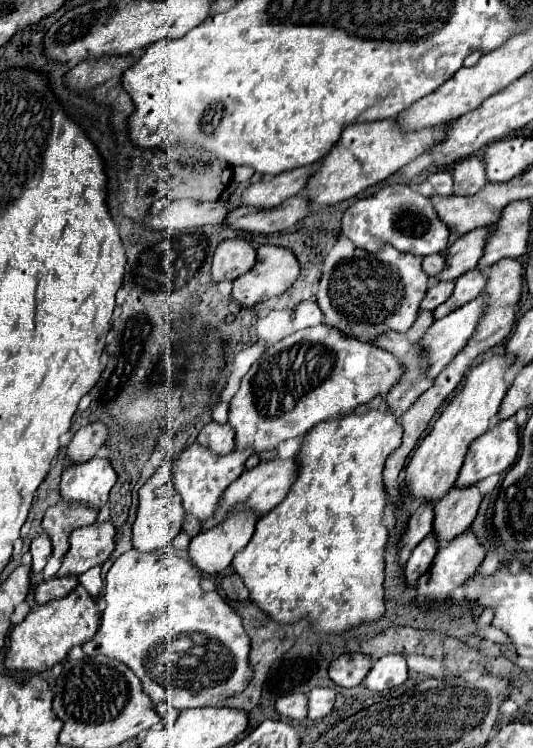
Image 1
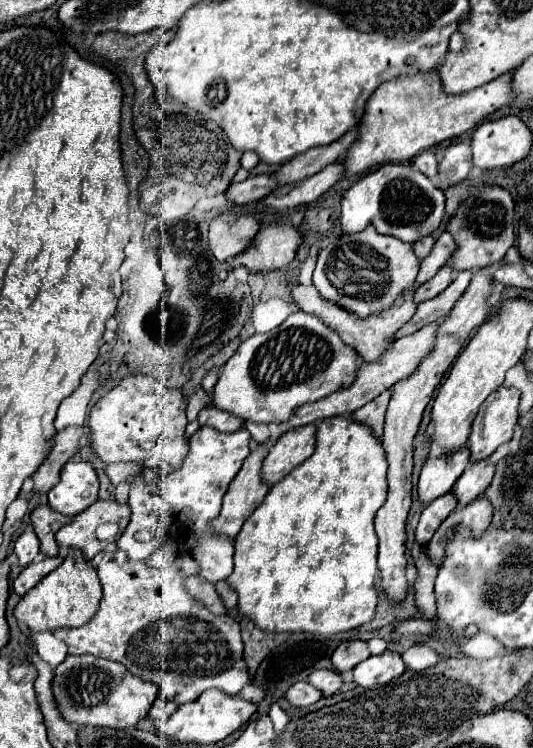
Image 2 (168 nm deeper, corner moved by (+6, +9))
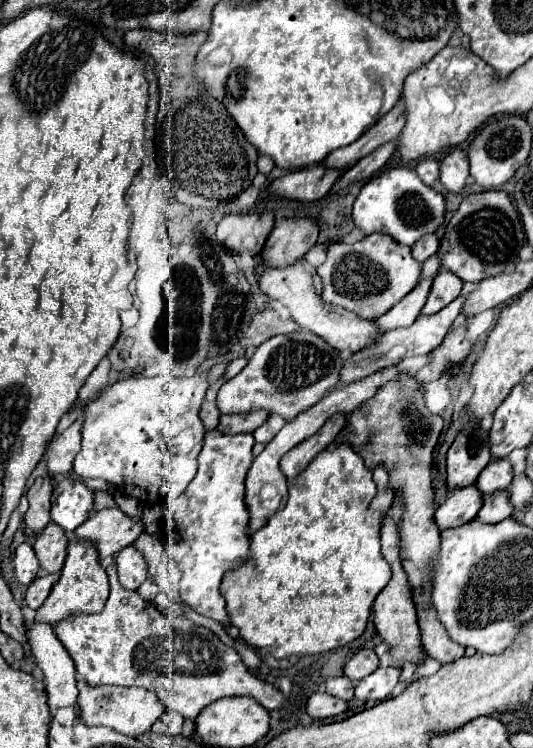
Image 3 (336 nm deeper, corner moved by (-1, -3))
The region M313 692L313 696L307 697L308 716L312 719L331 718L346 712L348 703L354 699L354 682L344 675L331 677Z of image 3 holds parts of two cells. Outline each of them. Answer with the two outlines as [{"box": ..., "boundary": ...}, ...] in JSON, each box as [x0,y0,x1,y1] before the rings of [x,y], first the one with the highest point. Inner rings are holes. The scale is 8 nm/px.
[{"box":[320,675,354,703],"boundary":[[[344,675],[328,678],[328,680],[324,681],[321,685],[320,689],[347,703],[354,699],[354,682],[351,682],[351,680]]]},{"box":[306,689,348,719],"boundary":[[[315,689],[313,692],[315,694],[313,696],[309,694],[306,704],[306,711],[312,719],[331,718],[346,712],[348,708],[347,702],[340,698],[335,698],[331,694],[321,691],[321,689]]]}]

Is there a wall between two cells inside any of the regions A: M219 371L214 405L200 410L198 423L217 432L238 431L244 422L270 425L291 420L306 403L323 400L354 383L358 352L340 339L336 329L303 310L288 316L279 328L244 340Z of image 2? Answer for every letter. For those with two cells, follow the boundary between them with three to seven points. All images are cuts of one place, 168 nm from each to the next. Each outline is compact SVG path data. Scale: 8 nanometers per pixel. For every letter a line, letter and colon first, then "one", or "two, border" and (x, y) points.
A: two, border (213, 405), (230, 412), (244, 421)

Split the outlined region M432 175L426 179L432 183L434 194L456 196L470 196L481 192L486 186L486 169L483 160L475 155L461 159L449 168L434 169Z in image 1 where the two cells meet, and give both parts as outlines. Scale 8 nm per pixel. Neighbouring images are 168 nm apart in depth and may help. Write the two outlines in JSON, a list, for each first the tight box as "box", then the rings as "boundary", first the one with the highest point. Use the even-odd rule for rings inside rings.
[{"box":[449,155,488,195],"boundary":[[[475,155],[461,159],[449,168],[453,177],[453,195],[474,195],[488,182],[484,162]]]},{"box":[426,168,453,197],"boundary":[[[450,168],[434,169],[432,175],[426,175],[426,179],[432,183],[434,194],[448,197],[453,195],[453,177]]]}]

